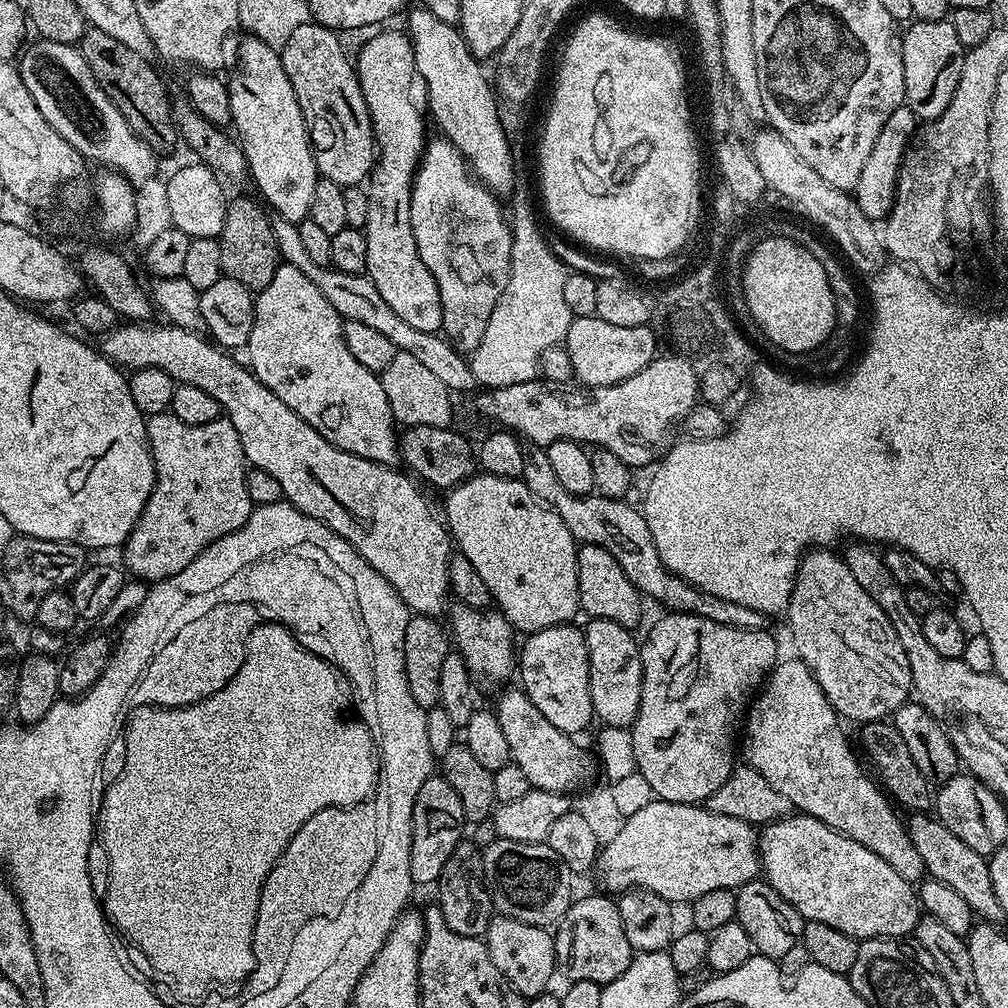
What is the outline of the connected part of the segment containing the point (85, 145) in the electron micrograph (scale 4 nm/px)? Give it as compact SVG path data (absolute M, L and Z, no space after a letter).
M37 39L35 43L29 43L21 51L18 57L18 67L22 82L26 82L26 90L30 90L30 98L34 98L34 106L38 106L38 110L42 110L42 118L46 118L46 122L50 122L50 126L54 126L54 130L58 130L58 134L62 134L62 138L66 138L66 142L70 142L70 146L74 146L74 150L78 150L85 161L94 160L96 163L102 164L100 166L103 169L120 173L133 186L141 186L140 184L146 183L156 172L157 153L134 134L134 130L128 125L126 118L122 118L122 110L118 110L118 106L114 106L114 102L106 94L106 90L102 90L102 86L98 86L79 47L75 44L41 39Z

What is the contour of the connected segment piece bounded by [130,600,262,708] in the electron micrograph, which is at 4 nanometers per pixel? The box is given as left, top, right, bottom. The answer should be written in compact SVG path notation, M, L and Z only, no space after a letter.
M223 600L217 603L204 614L188 621L181 629L179 627L173 633L172 640L164 651L156 653L131 694L131 707L154 705L164 708L181 708L183 705L196 704L200 700L205 700L210 694L217 693L229 684L230 678L238 672L242 662L245 661L249 634L261 623L262 616L254 605Z

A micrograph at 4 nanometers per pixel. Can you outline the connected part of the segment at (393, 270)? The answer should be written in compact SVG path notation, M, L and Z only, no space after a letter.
M403 31L380 32L372 36L354 56L356 77L366 98L376 138L378 155L366 184L370 218L362 230L368 249L367 277L382 294L383 301L399 318L417 330L439 333L442 329L442 302L434 274L422 262L410 226L410 194L416 167L424 155L426 135L420 108L412 97L412 80L417 79L411 39Z

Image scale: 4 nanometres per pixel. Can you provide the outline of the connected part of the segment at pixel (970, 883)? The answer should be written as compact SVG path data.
M912 814L907 817L906 823L910 840L918 854L922 854L924 871L929 877L938 882L946 882L970 906L973 917L997 926L1003 925L1006 918L1002 914L1002 905L994 895L994 882L990 882L990 870L985 857L978 854L978 850L970 850L962 838L937 820L932 814Z

